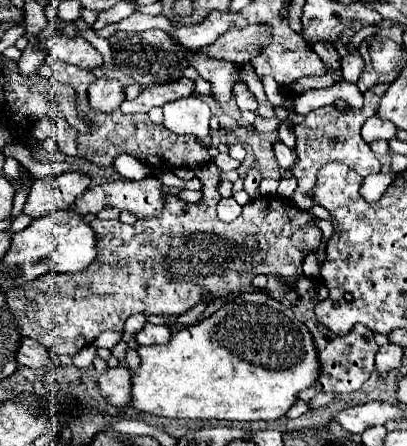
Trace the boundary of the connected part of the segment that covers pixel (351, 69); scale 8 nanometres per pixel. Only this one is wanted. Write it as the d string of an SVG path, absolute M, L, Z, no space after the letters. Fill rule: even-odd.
M348 54L342 58L342 78L346 82L358 82L360 74L364 70L364 60L358 54Z

